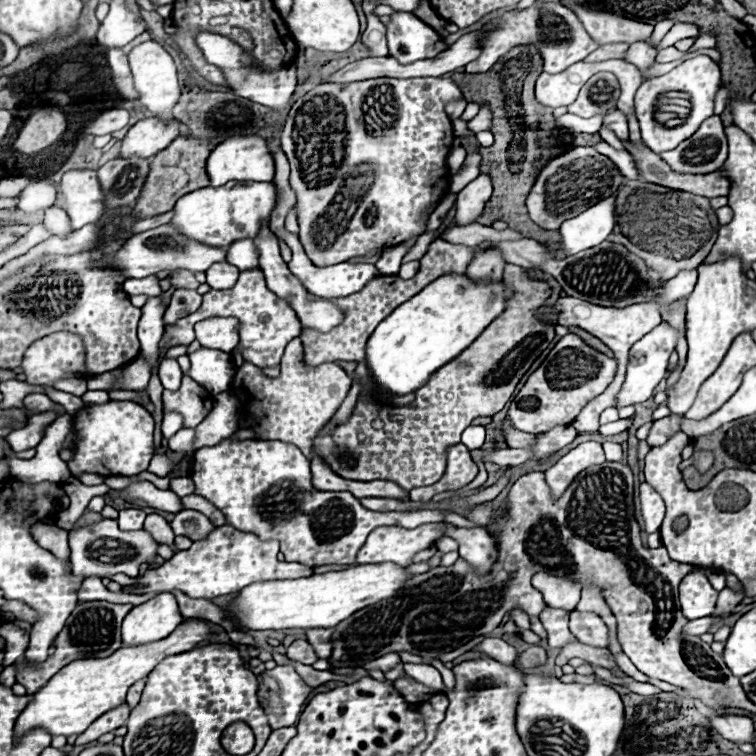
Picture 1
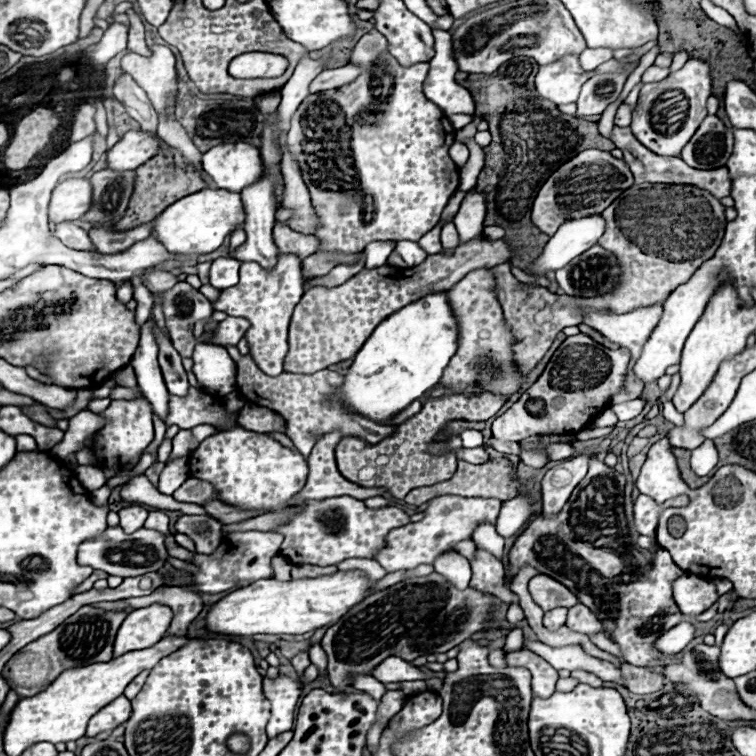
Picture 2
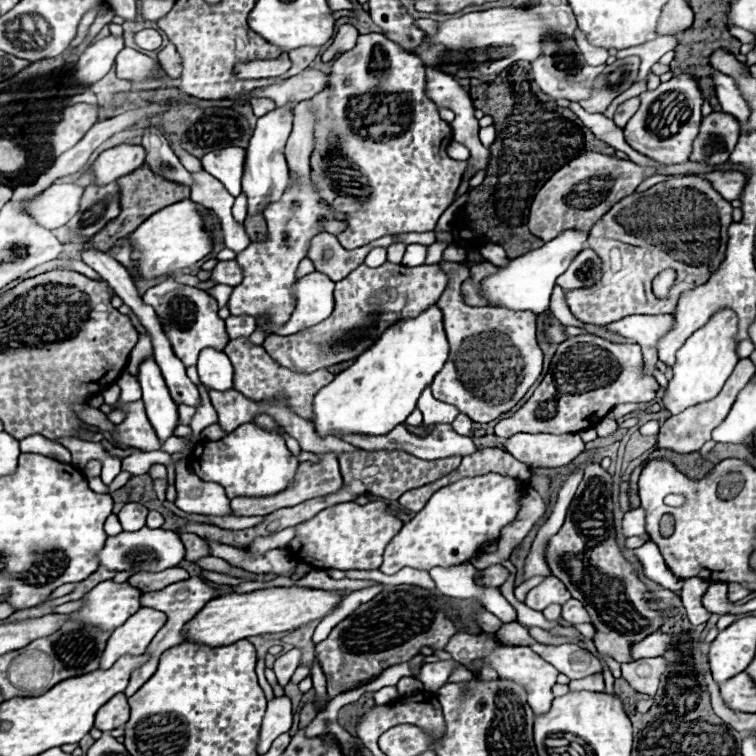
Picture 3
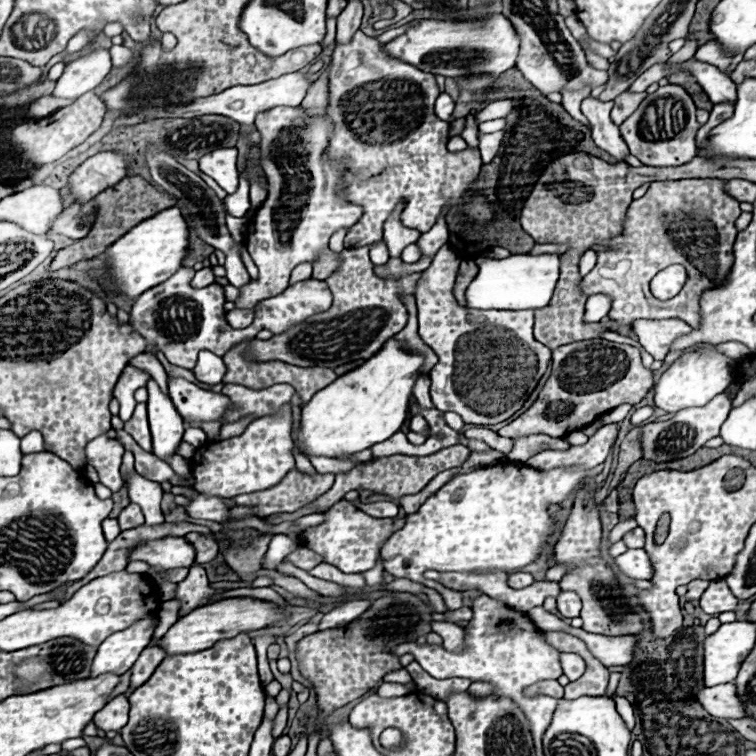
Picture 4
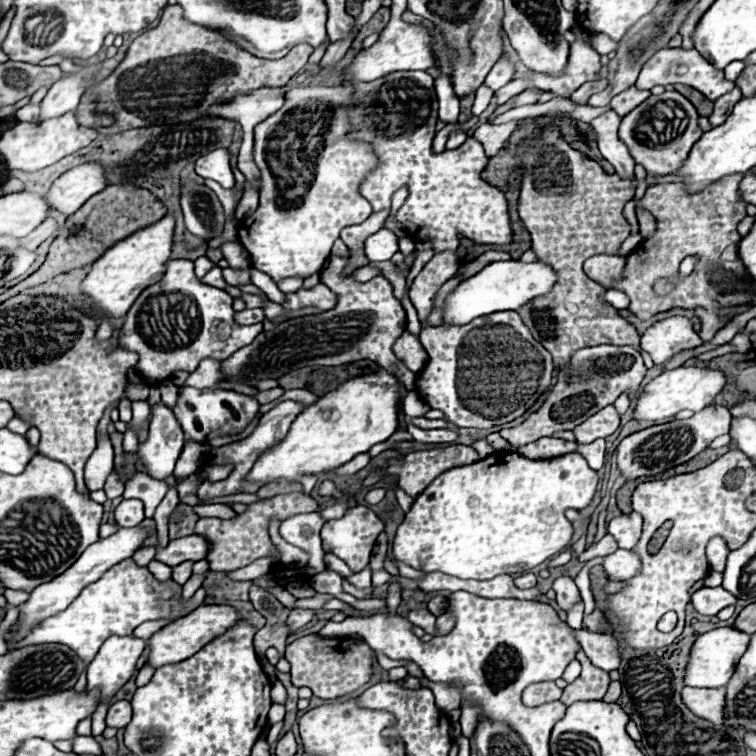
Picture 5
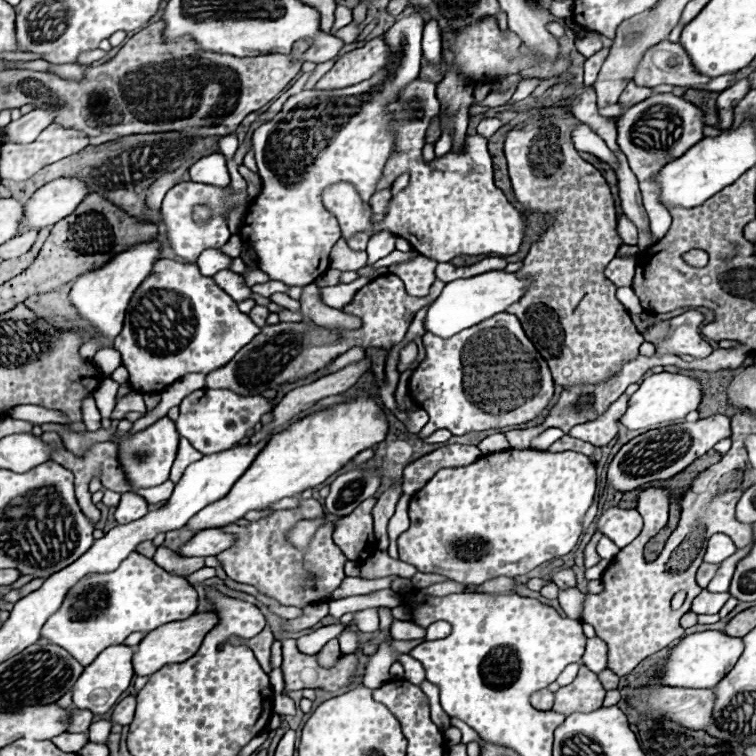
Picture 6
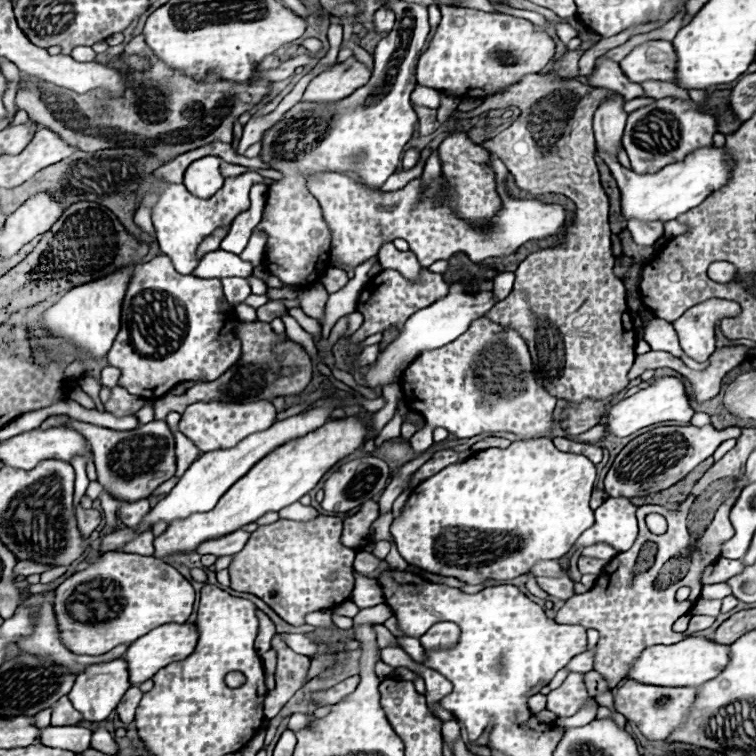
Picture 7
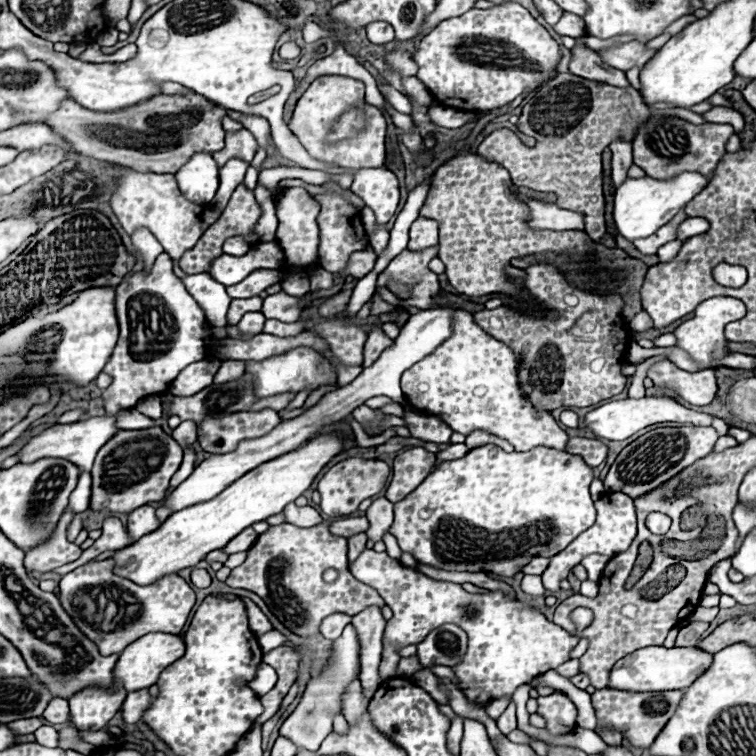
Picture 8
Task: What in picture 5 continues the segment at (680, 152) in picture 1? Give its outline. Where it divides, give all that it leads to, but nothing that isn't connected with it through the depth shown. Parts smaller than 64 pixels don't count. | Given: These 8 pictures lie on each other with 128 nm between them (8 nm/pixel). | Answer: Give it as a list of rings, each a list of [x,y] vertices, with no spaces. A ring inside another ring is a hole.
[[[736,86],[730,94],[718,98],[718,100],[714,102],[714,112],[712,112],[712,116],[710,116],[710,124],[712,124],[712,126],[720,126],[720,124],[730,116],[730,110],[734,108],[734,104],[740,102],[740,100],[742,100],[742,94],[740,94],[738,86]]]

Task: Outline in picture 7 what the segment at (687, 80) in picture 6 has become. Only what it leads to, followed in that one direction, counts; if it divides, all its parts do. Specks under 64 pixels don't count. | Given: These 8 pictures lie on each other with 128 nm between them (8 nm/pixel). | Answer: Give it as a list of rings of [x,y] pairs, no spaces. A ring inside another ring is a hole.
[[[650,40],[632,48],[632,52],[620,60],[620,66],[632,82],[670,82],[674,78],[676,54],[668,40]]]

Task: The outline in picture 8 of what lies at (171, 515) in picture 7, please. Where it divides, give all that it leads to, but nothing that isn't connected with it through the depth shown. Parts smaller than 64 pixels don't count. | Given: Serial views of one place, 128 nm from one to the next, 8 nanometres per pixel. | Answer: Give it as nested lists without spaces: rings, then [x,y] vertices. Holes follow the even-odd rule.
[[[430,308],[430,310],[422,310],[414,316],[410,316],[410,320],[402,326],[400,336],[394,340],[392,348],[384,350],[382,356],[370,368],[364,368],[362,374],[354,382],[350,382],[344,388],[338,388],[336,392],[328,392],[314,408],[306,410],[302,416],[296,416],[292,420],[282,420],[270,434],[266,434],[262,438],[254,438],[254,440],[242,440],[238,444],[238,448],[230,454],[212,454],[210,458],[200,462],[194,468],[194,472],[164,500],[164,506],[172,508],[172,510],[182,510],[182,508],[188,508],[198,502],[206,502],[206,500],[214,498],[216,494],[220,494],[226,486],[230,486],[234,480],[238,480],[248,470],[252,470],[268,460],[274,460],[286,452],[296,450],[298,446],[304,444],[304,440],[308,440],[322,426],[346,418],[348,414],[352,414],[352,410],[362,406],[368,398],[388,396],[400,404],[404,398],[404,394],[400,390],[402,372],[408,370],[414,362],[428,356],[442,340],[446,340],[452,334],[452,314],[454,312],[456,312],[454,308]]]

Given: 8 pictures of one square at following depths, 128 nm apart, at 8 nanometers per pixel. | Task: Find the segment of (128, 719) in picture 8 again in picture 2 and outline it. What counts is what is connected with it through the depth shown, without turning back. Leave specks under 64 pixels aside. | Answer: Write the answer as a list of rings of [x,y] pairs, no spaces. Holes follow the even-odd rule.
[[[126,696],[116,698],[114,702],[110,702],[110,706],[104,706],[98,714],[94,714],[94,718],[90,718],[86,736],[96,736],[100,732],[110,732],[116,726],[124,724],[130,718],[130,700]]]

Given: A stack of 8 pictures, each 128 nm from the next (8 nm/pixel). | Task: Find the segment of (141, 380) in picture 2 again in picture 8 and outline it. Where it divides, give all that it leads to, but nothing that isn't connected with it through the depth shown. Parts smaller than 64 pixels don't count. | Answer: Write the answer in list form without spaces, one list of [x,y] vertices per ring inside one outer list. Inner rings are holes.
[[[160,426],[146,430],[120,430],[98,452],[92,466],[92,512],[122,512],[130,514],[138,506],[148,502],[160,502],[166,498],[172,474],[182,462],[180,444],[168,436]]]

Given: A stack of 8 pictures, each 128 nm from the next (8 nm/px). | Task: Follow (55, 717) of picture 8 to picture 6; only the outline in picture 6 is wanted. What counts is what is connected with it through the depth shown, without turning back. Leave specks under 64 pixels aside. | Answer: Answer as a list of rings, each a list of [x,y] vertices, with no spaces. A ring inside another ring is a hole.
[[[72,710],[68,718],[68,732],[88,732],[88,726],[92,722],[92,714],[88,710]]]

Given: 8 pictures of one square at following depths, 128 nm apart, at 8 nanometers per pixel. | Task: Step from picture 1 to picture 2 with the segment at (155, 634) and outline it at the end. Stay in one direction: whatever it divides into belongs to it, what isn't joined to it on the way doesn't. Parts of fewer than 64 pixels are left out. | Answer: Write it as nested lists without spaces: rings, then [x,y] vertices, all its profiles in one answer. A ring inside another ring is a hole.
[[[146,606],[132,610],[116,634],[114,656],[154,646],[168,630],[172,616],[172,610],[166,606]]]

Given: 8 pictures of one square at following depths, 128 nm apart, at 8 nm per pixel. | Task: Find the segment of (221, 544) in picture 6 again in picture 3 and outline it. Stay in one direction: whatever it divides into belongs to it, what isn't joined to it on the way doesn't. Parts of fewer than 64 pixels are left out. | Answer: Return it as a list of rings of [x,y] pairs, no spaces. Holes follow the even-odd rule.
[[[142,528],[134,534],[126,534],[120,532],[118,536],[110,536],[106,540],[106,546],[102,548],[102,552],[98,554],[100,564],[108,570],[130,570],[134,572],[162,572],[166,568],[174,568],[184,560],[184,546],[180,542],[180,536],[172,530],[150,530],[150,528]]]

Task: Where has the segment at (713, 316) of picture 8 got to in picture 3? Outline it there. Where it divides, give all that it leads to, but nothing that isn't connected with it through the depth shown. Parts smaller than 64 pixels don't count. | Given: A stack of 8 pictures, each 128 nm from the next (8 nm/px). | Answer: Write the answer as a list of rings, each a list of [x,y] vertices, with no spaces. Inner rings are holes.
[[[670,314],[660,316],[626,316],[614,324],[606,326],[624,338],[632,338],[644,354],[646,364],[656,364],[658,340],[674,328],[674,318]]]

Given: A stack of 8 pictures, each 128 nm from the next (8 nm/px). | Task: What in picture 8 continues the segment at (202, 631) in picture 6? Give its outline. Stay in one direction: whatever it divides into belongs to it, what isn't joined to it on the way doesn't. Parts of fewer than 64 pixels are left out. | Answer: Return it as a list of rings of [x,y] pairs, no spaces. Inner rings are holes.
[[[150,632],[142,638],[138,638],[134,644],[126,646],[126,650],[118,656],[118,662],[114,666],[114,678],[118,682],[122,682],[126,692],[150,688],[158,682],[160,672],[182,656],[184,656],[184,640],[180,636],[164,634],[164,632]]]

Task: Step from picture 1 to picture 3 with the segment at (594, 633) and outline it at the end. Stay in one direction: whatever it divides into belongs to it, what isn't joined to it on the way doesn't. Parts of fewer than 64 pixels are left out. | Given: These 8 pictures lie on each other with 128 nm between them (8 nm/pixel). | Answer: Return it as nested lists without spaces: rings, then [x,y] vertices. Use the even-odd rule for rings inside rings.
[[[570,598],[564,606],[562,606],[562,620],[570,626],[580,624],[580,622],[590,622],[590,616],[586,612],[586,608],[582,606],[582,602],[578,602],[576,598]]]

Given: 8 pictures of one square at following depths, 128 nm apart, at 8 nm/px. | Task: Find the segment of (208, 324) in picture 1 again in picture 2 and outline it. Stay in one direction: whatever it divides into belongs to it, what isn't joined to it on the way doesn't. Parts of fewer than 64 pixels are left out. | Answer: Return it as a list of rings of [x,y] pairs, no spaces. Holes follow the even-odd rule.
[[[228,316],[226,320],[222,320],[218,324],[210,342],[218,344],[218,346],[236,346],[244,338],[248,328],[250,328],[250,322],[246,322],[246,318]]]

